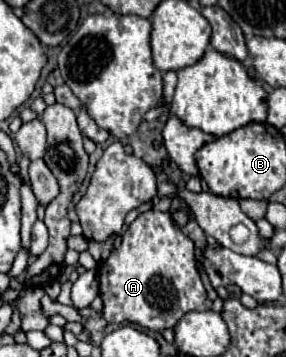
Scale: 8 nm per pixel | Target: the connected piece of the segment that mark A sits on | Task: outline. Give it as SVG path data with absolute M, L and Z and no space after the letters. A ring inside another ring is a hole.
M146 211L140 213L126 233L122 235L120 249L112 251L106 261L98 267L98 281L100 281L100 297L102 297L102 315L108 323L134 323L146 327L150 331L164 331L174 327L188 311L206 311L212 307L212 301L206 295L204 283L198 275L194 263L194 243L188 235L184 235L176 223L172 221L170 213L162 211Z

